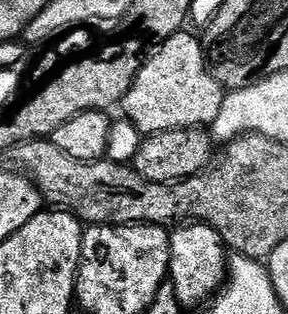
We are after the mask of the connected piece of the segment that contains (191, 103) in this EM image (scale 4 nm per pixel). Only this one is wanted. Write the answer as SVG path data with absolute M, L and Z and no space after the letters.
M182 30L167 38L143 65L119 108L125 111L124 119L132 123L142 137L180 128L204 129L219 118L219 106L223 106L225 93L226 89L209 72L204 43L198 37L196 40L189 30Z

